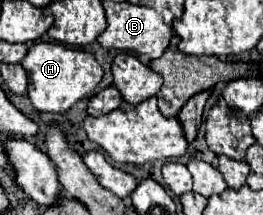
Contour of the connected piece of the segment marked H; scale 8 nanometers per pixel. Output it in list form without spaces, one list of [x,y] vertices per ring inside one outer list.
[[[35,42],[27,56],[21,60],[31,84],[29,100],[39,112],[65,112],[81,98],[93,94],[103,78],[103,68],[93,58],[93,54],[69,48],[57,42]]]

